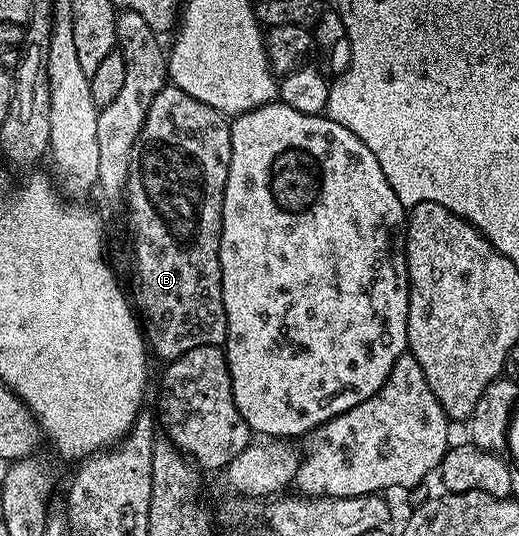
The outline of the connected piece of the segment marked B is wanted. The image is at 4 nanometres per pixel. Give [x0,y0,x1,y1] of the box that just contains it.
[125,85,231,361]

